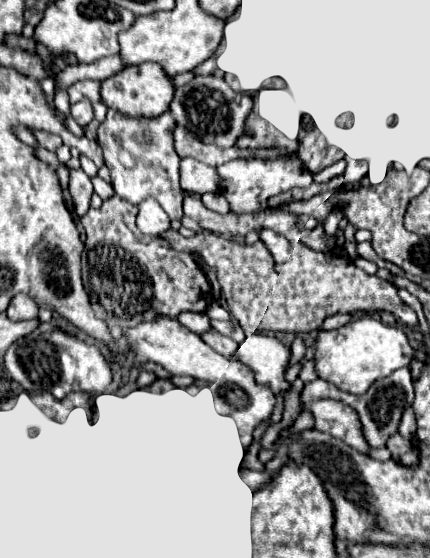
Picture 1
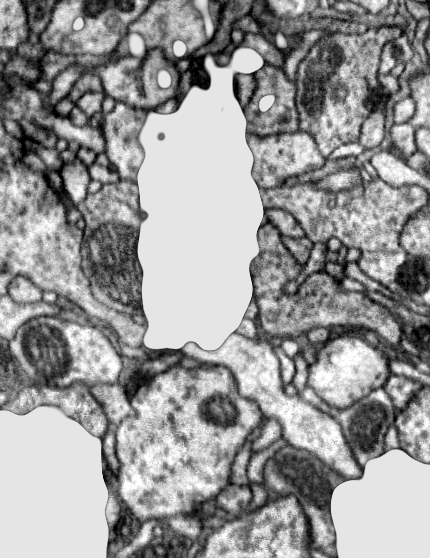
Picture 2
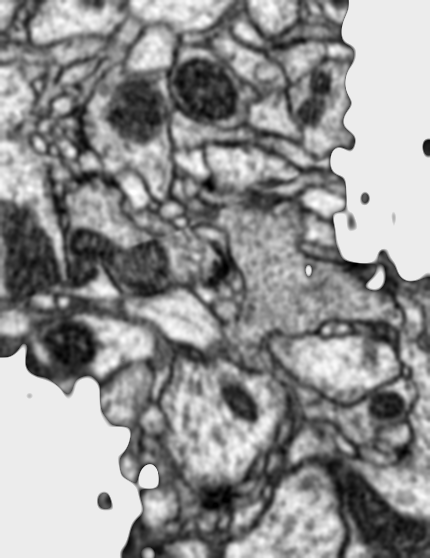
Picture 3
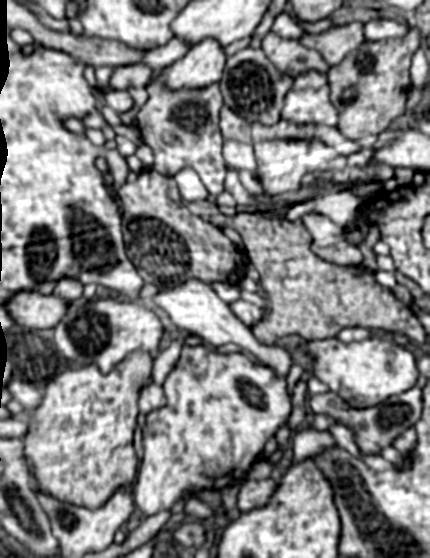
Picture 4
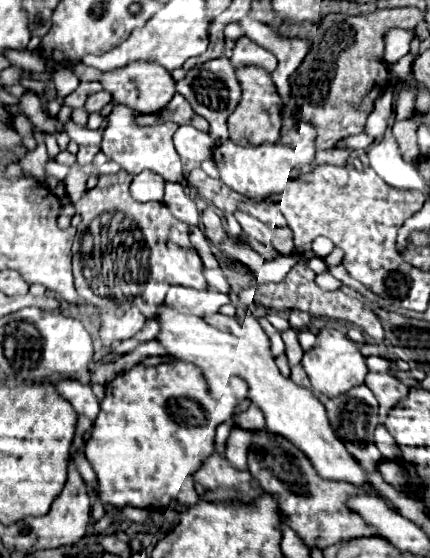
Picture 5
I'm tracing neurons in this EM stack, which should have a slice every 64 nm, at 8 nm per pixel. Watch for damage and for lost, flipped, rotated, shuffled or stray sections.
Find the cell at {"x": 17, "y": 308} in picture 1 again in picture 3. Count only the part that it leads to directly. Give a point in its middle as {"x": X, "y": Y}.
{"x": 46, "y": 302}

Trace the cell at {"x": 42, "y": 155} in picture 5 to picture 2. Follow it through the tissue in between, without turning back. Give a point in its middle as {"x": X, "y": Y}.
{"x": 32, "y": 160}

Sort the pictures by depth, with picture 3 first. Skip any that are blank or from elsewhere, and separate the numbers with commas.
3, 4, 1, 2, 5

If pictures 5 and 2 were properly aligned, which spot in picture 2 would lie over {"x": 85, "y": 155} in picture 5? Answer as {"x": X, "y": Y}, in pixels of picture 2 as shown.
{"x": 85, "y": 157}

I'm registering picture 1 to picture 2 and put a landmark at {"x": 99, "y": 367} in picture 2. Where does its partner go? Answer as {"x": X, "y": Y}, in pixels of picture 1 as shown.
{"x": 86, "y": 381}

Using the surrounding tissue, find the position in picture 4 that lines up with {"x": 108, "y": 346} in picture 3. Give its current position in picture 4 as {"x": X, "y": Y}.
{"x": 125, "y": 330}

